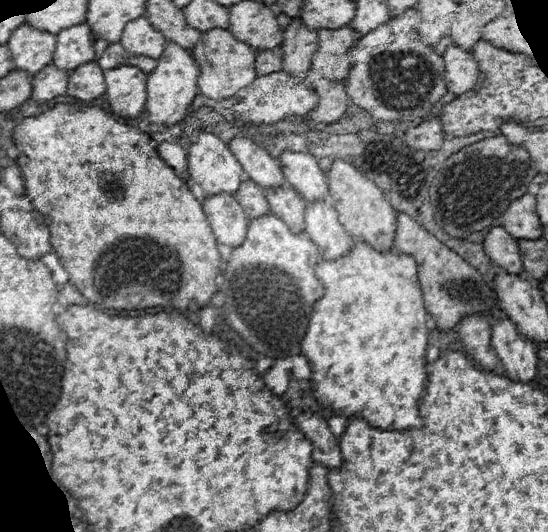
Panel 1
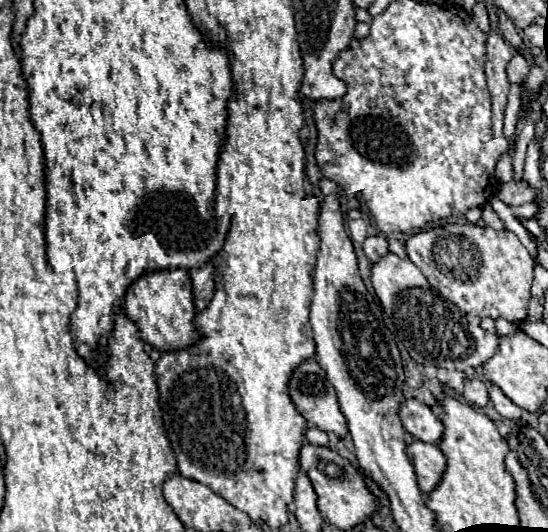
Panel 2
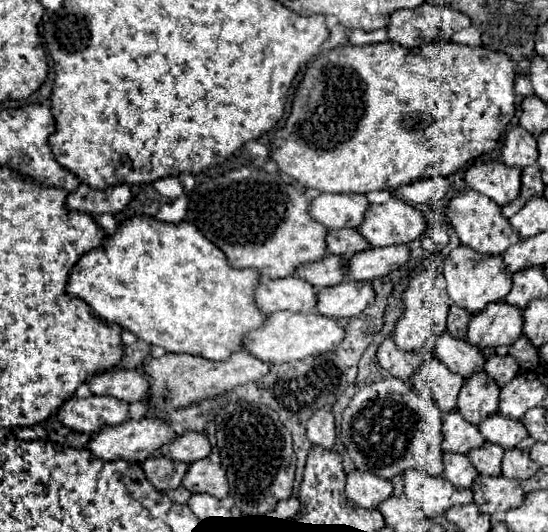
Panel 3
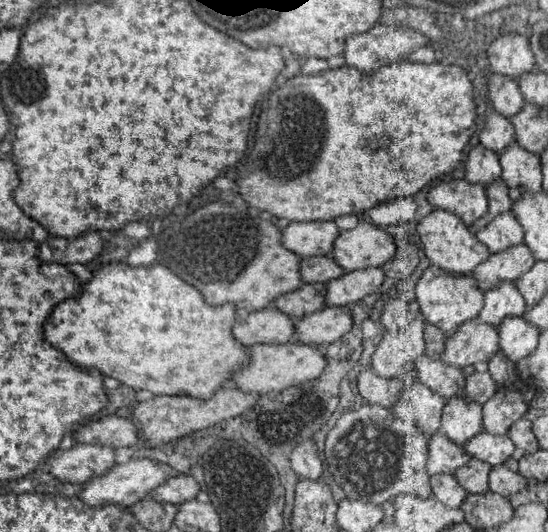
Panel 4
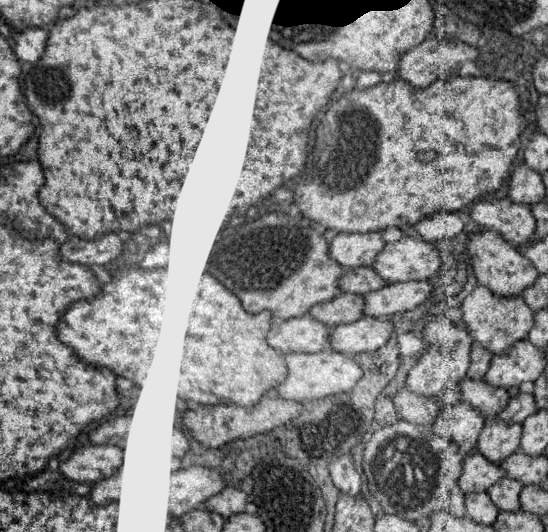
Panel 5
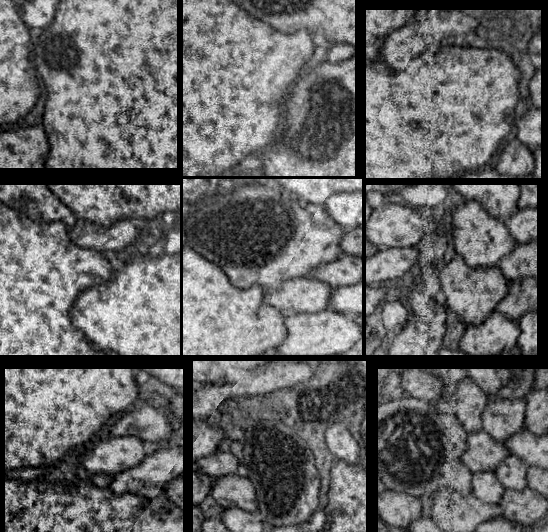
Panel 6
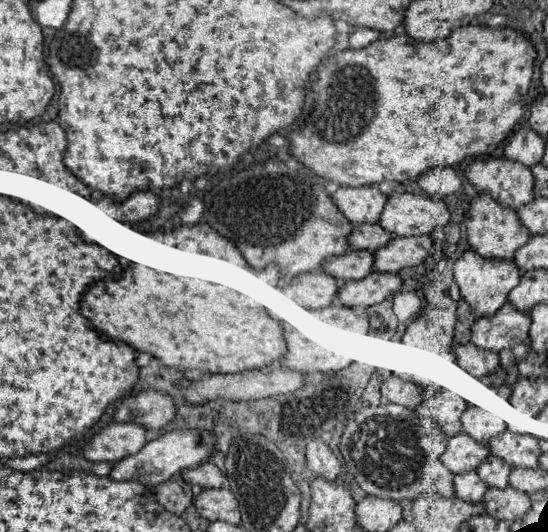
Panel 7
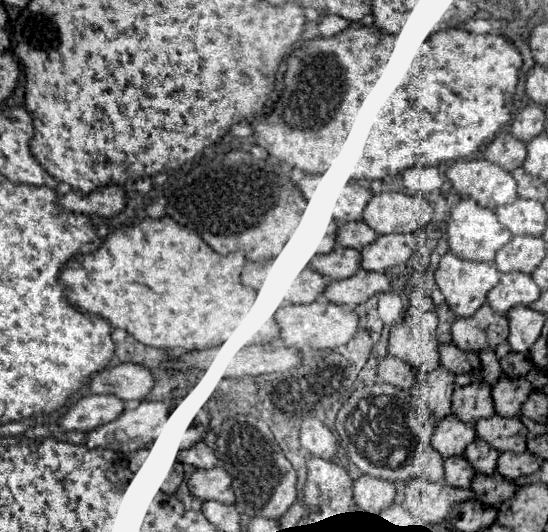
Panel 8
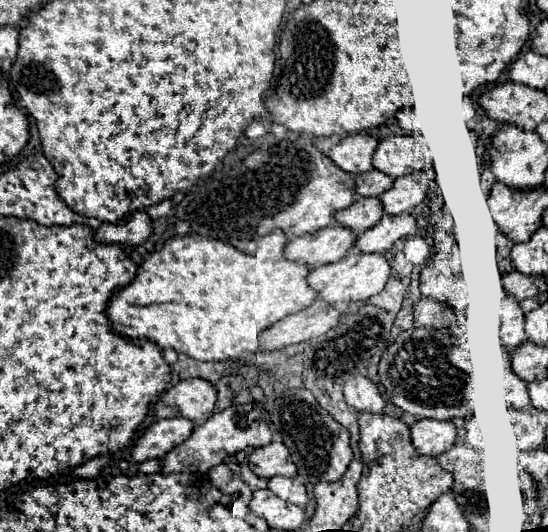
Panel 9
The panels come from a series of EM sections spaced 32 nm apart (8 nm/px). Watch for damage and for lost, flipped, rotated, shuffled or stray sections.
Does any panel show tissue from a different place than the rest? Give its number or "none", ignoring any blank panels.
2

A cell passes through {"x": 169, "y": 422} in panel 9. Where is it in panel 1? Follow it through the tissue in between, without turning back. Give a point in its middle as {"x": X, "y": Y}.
{"x": 517, "y": 353}

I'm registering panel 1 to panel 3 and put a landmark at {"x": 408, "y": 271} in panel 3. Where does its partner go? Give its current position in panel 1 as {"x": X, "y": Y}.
{"x": 248, "y": 126}

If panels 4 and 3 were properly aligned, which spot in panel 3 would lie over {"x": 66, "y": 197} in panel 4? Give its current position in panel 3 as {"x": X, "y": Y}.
{"x": 103, "y": 148}

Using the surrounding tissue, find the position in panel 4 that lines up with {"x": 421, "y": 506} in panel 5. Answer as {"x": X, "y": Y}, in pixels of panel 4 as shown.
{"x": 386, "y": 492}

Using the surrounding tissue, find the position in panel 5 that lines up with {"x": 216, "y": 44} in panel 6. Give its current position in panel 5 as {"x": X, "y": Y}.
{"x": 215, "y": 68}

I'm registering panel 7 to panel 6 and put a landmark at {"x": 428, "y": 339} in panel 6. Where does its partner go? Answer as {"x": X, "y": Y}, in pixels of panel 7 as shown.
{"x": 440, "y": 328}

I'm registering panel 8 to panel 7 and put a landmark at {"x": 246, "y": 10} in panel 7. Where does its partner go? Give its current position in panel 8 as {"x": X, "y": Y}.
{"x": 206, "y": 0}

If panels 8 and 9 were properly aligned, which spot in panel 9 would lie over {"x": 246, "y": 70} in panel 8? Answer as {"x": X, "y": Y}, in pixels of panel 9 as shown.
{"x": 246, "y": 71}

